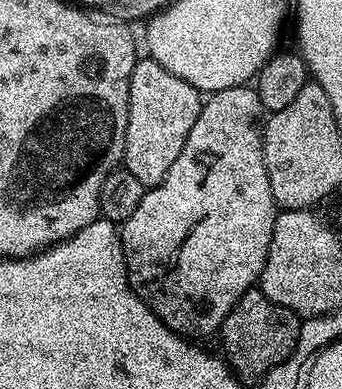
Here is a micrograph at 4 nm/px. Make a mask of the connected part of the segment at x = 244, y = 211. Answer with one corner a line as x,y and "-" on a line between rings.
251,85
235,86
225,90
217,90
212,98
203,103
198,112
198,120
194,120
194,128
190,128
190,136
186,136
186,144
182,144
182,152
178,152
178,160
170,164
170,172
157,186
145,189
142,204
119,227
120,246
124,249
124,259
128,269
128,283
132,291
159,316
171,330
178,335
187,336
192,340
204,340
207,334
215,335
226,316
238,304
240,297
247,290
253,289
260,281
260,273
266,264
266,252
270,252
270,236
274,236
274,220
278,207
272,195
270,176
264,163
264,127
262,119
266,111
258,100
258,92

